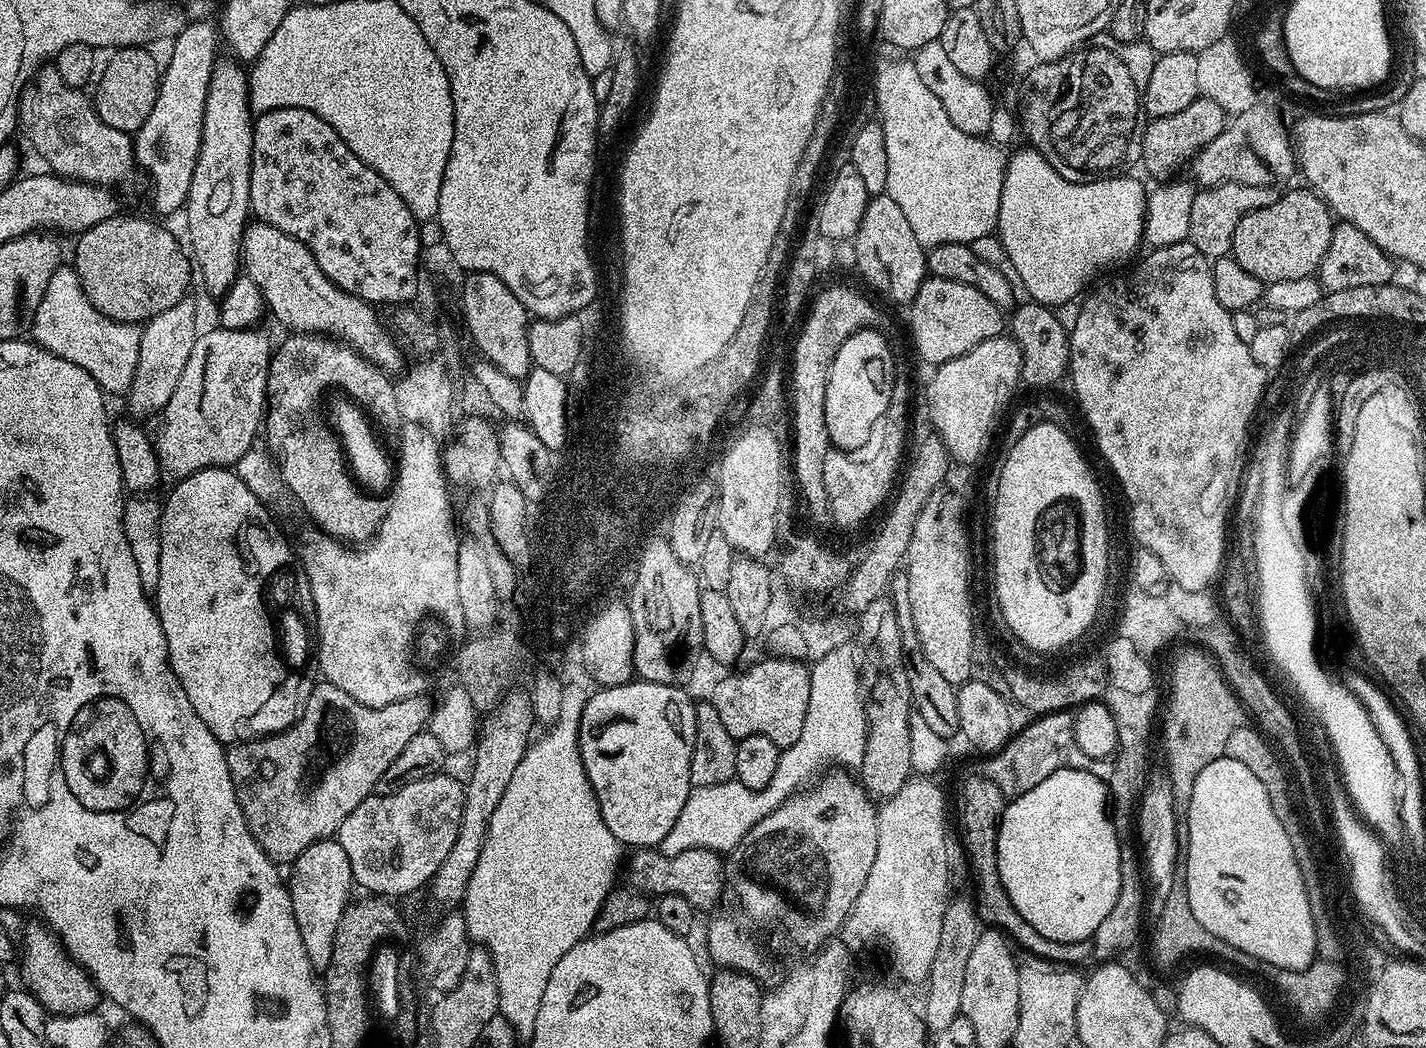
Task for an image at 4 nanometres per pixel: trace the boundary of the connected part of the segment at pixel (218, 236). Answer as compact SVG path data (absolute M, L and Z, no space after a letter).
M221 59L212 70L208 83L206 106L202 118L202 142L198 162L190 178L190 194L186 205L188 212L188 240L192 243L190 256L198 269L198 280L215 298L223 297L242 272L244 232L250 223L250 174L252 173L252 126L254 113L248 102L248 72L235 59Z

